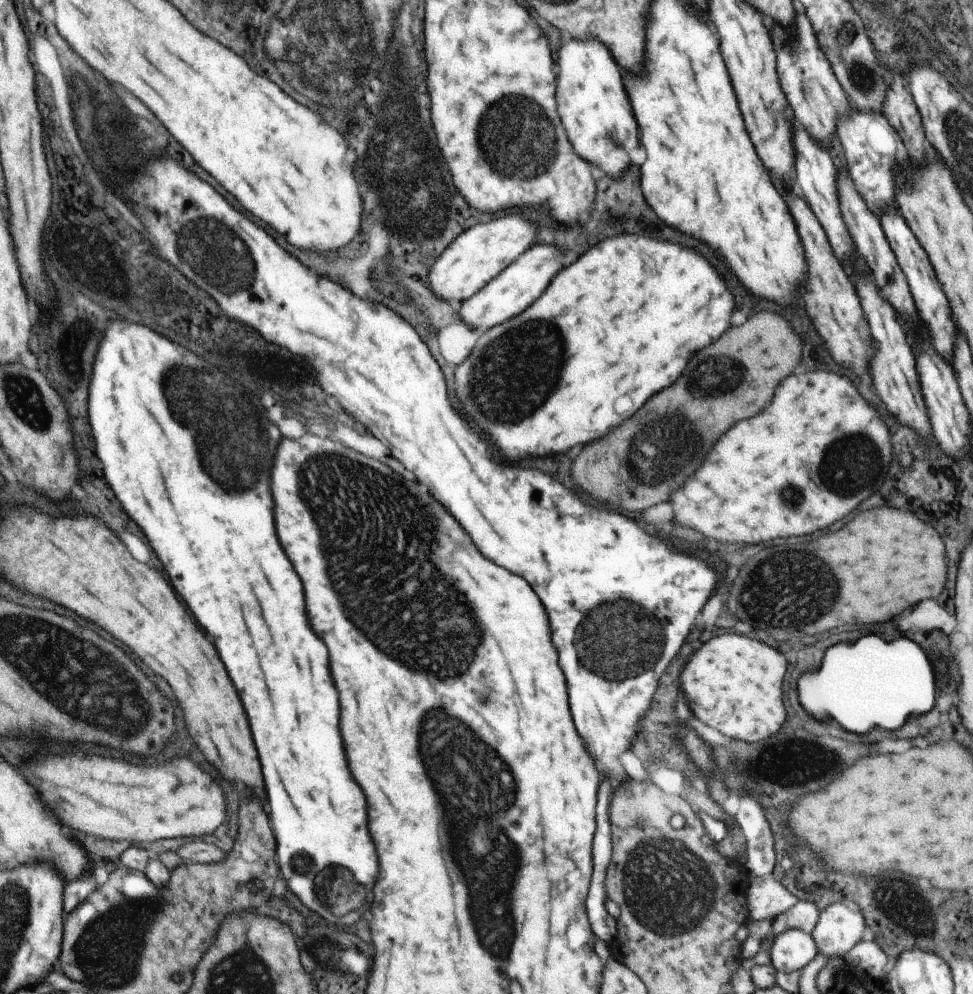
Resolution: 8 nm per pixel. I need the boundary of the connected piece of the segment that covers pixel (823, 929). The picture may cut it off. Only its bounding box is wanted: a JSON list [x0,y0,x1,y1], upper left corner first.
[811,902,865,957]

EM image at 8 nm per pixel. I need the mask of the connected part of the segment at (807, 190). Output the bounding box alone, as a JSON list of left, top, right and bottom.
[794,128,856,264]

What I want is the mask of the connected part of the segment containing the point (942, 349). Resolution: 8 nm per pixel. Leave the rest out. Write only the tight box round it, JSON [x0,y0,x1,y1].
[882,212,956,364]

